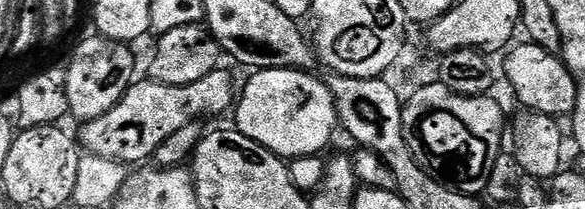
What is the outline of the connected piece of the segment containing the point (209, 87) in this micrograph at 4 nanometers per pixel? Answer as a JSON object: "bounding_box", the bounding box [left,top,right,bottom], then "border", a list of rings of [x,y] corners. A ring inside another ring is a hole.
{"bounding_box":[77,69,237,165],"border":[[[226,69],[209,73],[209,77],[193,81],[193,85],[165,85],[150,77],[142,79],[131,84],[130,89],[121,97],[121,101],[117,101],[117,105],[113,105],[113,109],[109,109],[105,117],[97,117],[78,128],[80,131],[77,131],[77,139],[86,154],[111,159],[124,165],[146,164],[154,156],[157,145],[163,144],[168,137],[173,137],[177,129],[185,129],[185,125],[206,120],[206,115],[223,115],[227,110],[230,112],[237,99],[237,85],[235,87]]]}

